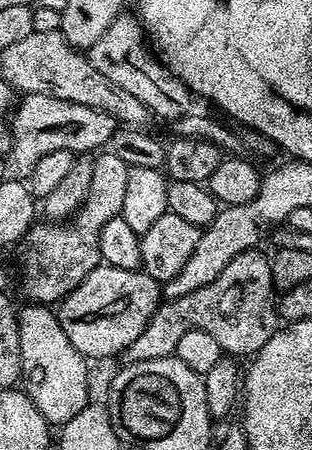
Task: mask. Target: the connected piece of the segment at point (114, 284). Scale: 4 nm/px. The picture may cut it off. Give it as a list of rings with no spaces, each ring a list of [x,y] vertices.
[[[101,265],[95,267],[75,289],[60,300],[58,314],[62,329],[66,329],[66,337],[70,337],[70,345],[74,345],[74,349],[78,349],[78,353],[82,353],[85,359],[95,361],[95,359],[108,359],[111,355],[123,356],[130,344],[138,338],[138,333],[146,329],[150,317],[161,302],[161,284],[156,283],[154,277],[150,277],[142,269],[131,271]]]

